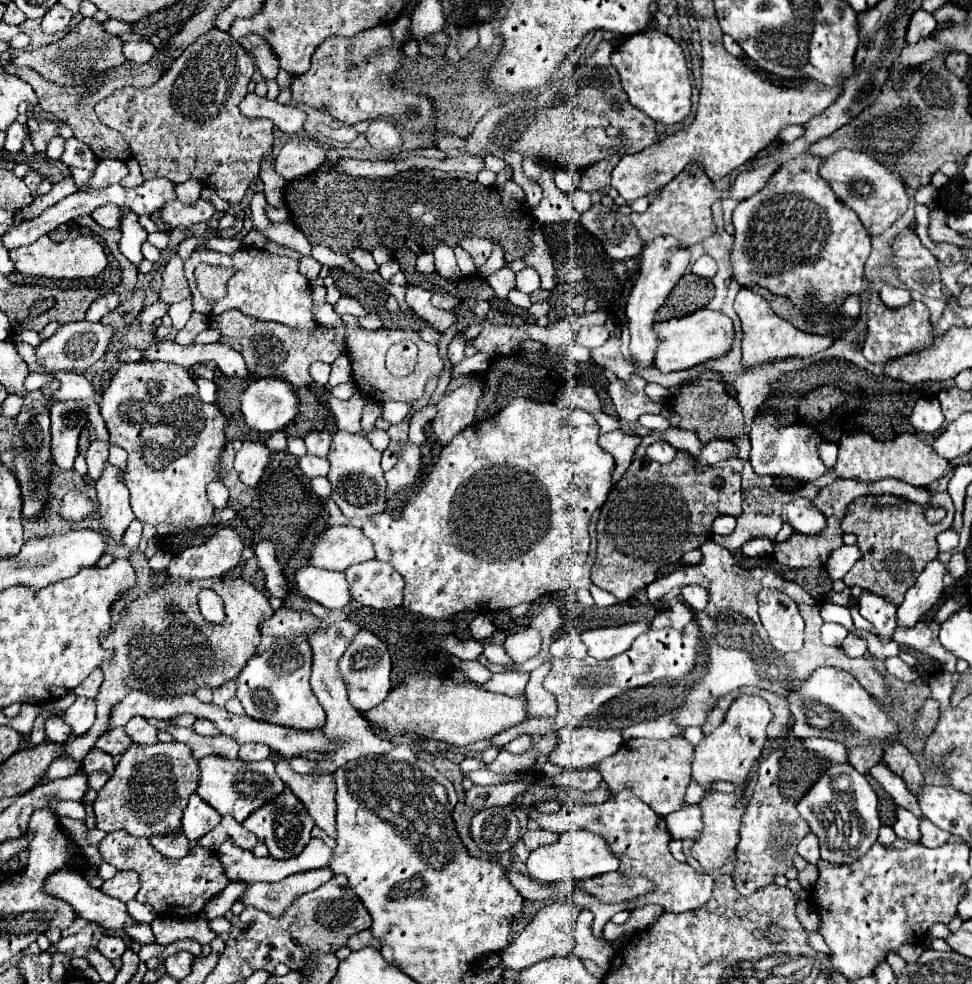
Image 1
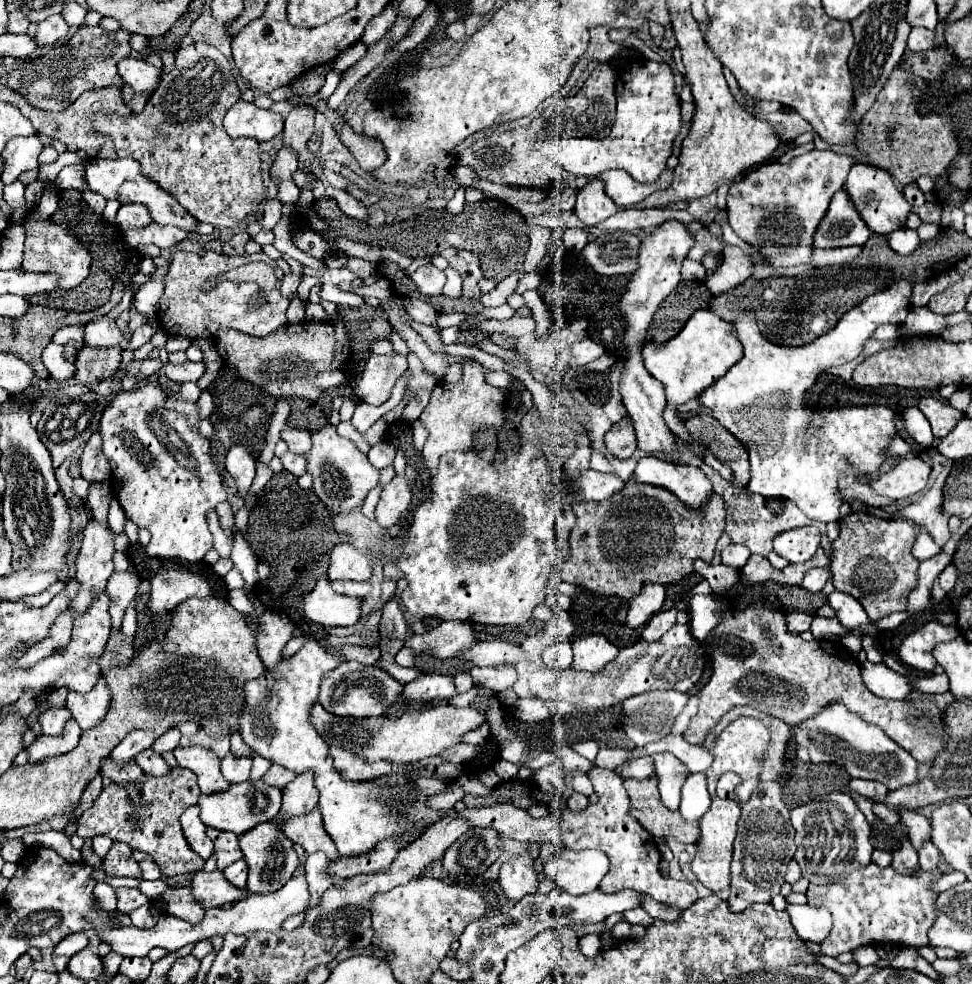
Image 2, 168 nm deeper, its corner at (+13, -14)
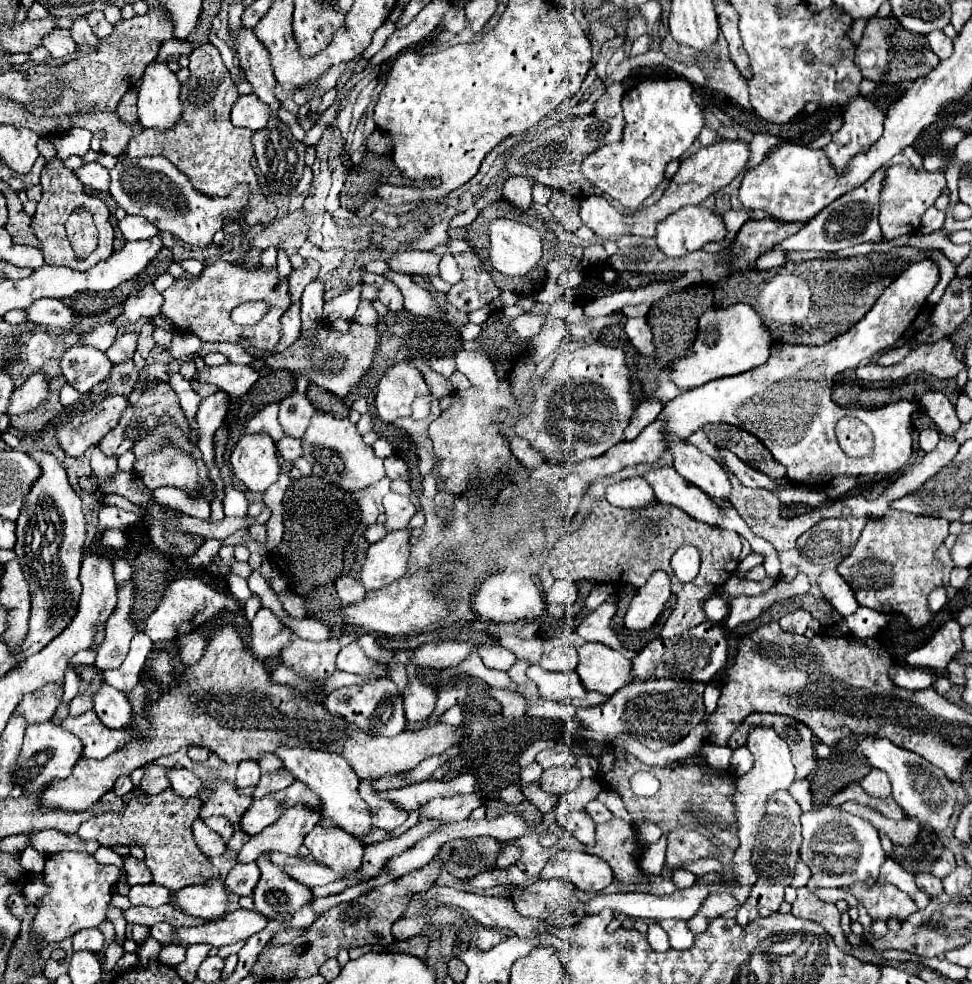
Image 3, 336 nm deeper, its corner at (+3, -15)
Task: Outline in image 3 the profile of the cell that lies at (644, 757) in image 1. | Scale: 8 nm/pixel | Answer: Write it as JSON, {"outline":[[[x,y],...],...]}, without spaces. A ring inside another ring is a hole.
{"outline":[[[563,765],[543,771],[539,779],[539,787],[551,795],[563,795],[573,791],[579,785],[579,781],[581,781],[581,773],[571,765]]]}

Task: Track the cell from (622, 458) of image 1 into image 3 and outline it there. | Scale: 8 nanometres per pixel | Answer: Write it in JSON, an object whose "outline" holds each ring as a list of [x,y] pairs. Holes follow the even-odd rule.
{"outline":[[[659,399],[643,401],[643,403],[635,409],[635,413],[633,413],[633,417],[631,417],[631,423],[629,423],[629,427],[625,429],[625,441],[635,439],[651,421],[657,419],[657,415],[661,413],[661,409],[663,409],[663,403],[661,403]]]}

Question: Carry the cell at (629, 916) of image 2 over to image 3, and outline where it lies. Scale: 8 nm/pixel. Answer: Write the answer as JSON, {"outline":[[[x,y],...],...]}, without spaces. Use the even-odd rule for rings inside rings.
{"outline":[[[665,919],[659,923],[669,939],[671,939],[671,945],[673,949],[691,949],[693,947],[693,941],[695,941],[695,933],[687,927],[685,921],[677,921],[677,919]]]}

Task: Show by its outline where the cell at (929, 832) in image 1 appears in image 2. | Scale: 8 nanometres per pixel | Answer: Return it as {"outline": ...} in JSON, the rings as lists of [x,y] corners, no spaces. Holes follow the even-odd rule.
{"outline":[[[929,840],[923,842],[923,846],[919,850],[919,866],[923,870],[931,870],[937,864],[939,864],[939,850],[937,850],[937,846],[933,842],[929,842]]]}

